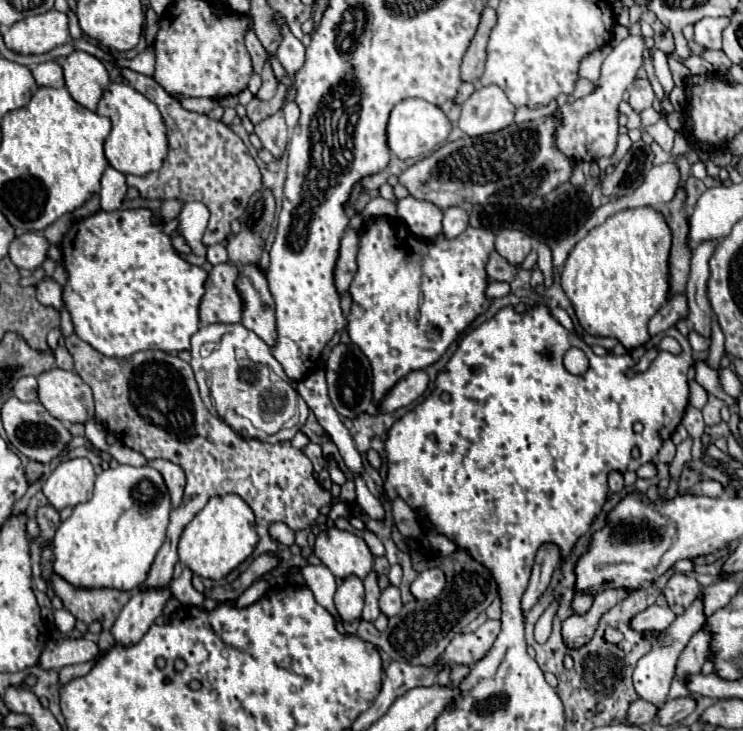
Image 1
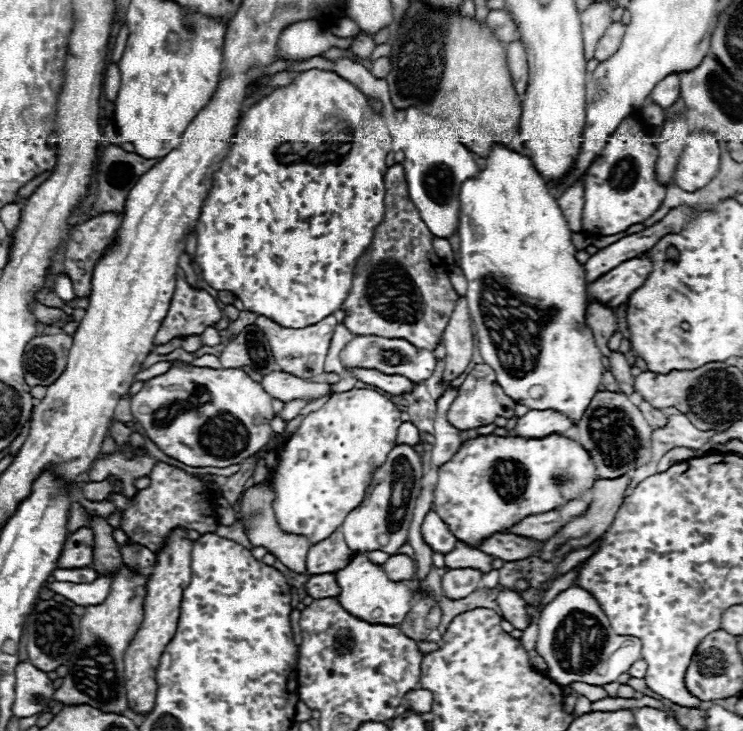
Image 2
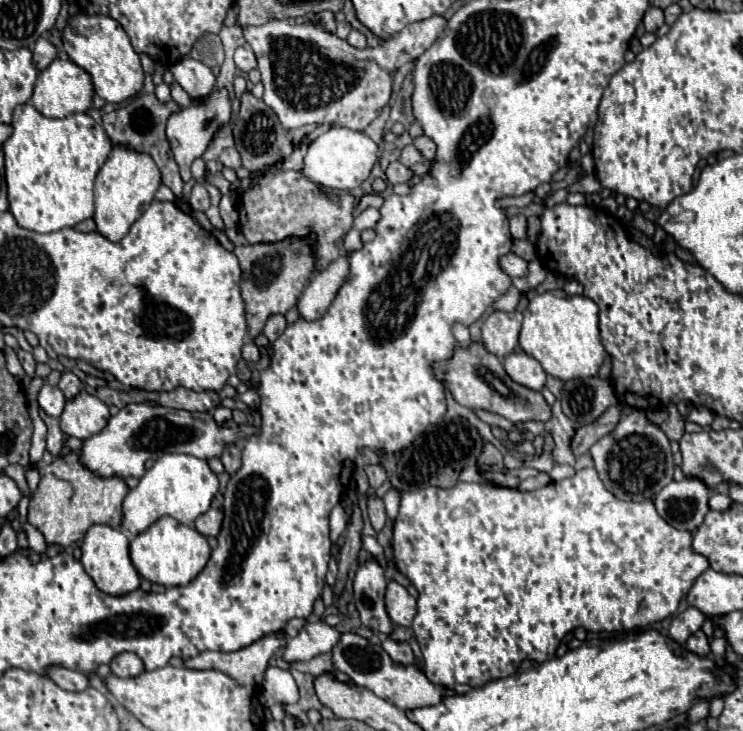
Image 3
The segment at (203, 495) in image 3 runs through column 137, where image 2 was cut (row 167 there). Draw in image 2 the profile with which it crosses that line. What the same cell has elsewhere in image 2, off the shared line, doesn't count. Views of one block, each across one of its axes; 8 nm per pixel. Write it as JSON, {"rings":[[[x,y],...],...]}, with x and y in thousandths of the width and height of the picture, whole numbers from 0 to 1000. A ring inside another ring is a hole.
{"rings":[[[670,197],[659,205],[654,230],[643,238],[643,244],[627,246],[622,252],[616,323],[619,367],[630,383],[627,413],[638,440],[643,479],[651,495],[665,503],[670,525],[689,547],[716,561],[746,558],[778,577],[799,542],[773,542],[775,536],[767,536],[773,528],[764,531],[762,525],[759,531],[759,520],[773,520],[773,492],[762,490],[762,495],[756,495],[756,476],[751,476],[751,482],[743,476],[740,482],[740,471],[727,468],[767,462],[773,454],[781,454],[781,446],[789,446],[791,386],[786,380],[786,361],[775,356],[778,342],[770,334],[770,317],[759,301],[759,293],[754,290],[748,271],[740,268],[732,244],[721,235],[711,213],[694,211]]]}

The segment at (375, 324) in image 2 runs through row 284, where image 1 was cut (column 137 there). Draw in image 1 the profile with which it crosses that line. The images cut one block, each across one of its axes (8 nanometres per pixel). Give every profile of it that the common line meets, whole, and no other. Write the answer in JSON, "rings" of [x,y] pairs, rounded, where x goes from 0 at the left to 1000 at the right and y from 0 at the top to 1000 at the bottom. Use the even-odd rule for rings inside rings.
{"rings":[[[100,454],[89,462],[89,476],[100,487],[102,512],[127,536],[129,575],[172,613],[199,629],[229,629],[250,648],[248,684],[229,703],[223,741],[213,752],[191,804],[223,802],[231,793],[231,780],[240,769],[240,736],[285,679],[320,676],[342,698],[345,717],[361,722],[369,714],[382,714],[396,728],[417,720],[431,706],[431,695],[444,689],[444,673],[425,659],[420,632],[406,616],[390,605],[361,607],[345,599],[331,602],[296,572],[285,569],[269,547],[256,498],[240,487],[218,479],[194,479],[175,490],[145,490]]]}

